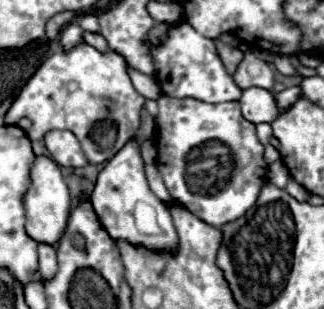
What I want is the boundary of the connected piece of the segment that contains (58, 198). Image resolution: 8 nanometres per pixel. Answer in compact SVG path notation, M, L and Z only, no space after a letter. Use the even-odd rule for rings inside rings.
M36 156L30 170L30 188L24 194L24 210L26 210L26 232L36 242L56 244L66 228L70 214L70 192L60 172L60 166L50 156Z

